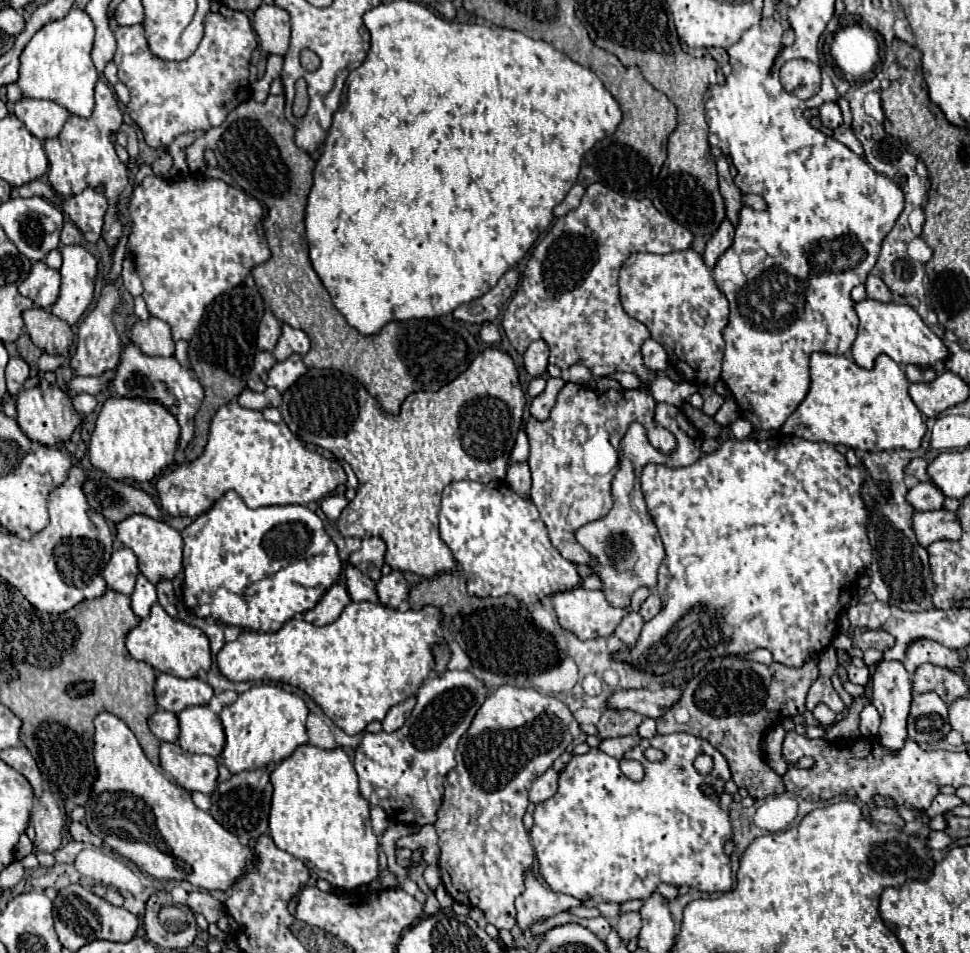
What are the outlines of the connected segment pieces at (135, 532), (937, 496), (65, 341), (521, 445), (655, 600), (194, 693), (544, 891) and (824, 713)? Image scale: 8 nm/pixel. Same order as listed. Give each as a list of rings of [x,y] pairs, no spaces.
[[[132,514],[116,524],[116,538],[138,558],[140,572],[152,582],[158,584],[160,578],[174,578],[182,570],[182,536],[178,530],[168,526],[162,520],[146,518],[144,514]]]
[[[920,482],[912,486],[906,494],[906,500],[914,510],[940,510],[944,502],[944,494],[930,482]]]
[[[30,308],[22,312],[30,340],[48,354],[64,354],[72,344],[72,330],[60,318],[54,318],[46,308]]]
[[[520,430],[518,432],[518,438],[516,438],[516,444],[512,448],[512,454],[510,454],[510,464],[516,464],[516,462],[526,462],[528,460],[528,438],[526,434]]]
[[[650,594],[648,600],[642,602],[642,606],[640,606],[640,614],[642,614],[644,620],[652,620],[660,612],[660,608],[662,608],[660,596],[658,594]]]
[[[158,674],[154,684],[156,704],[168,712],[182,712],[188,706],[204,706],[214,696],[212,688],[198,678],[176,678],[172,674]]]
[[[532,870],[526,872],[524,886],[526,886],[524,892],[516,898],[516,910],[518,910],[516,922],[524,932],[528,932],[534,926],[534,922],[538,922],[540,918],[548,918],[562,910],[584,904],[574,896],[552,892],[544,882],[536,878]]]
[[[816,704],[816,708],[812,710],[814,718],[822,724],[822,726],[830,726],[836,720],[836,714],[826,706],[826,704]]]

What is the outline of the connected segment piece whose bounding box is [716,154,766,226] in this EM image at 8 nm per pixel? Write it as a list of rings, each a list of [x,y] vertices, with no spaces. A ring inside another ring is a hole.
[[[722,154],[718,160],[716,160],[716,166],[718,166],[718,180],[720,180],[720,192],[724,196],[724,202],[726,202],[726,216],[730,218],[730,222],[736,226],[738,224],[738,210],[744,206],[744,204],[766,204],[762,196],[744,196],[732,182],[732,176],[730,176],[730,170],[728,170],[728,160],[726,156]]]

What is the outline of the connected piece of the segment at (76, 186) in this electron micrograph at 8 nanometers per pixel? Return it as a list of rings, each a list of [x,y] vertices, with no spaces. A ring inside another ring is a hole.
[[[104,80],[96,84],[96,106],[92,118],[84,120],[78,116],[70,116],[58,138],[44,142],[44,152],[48,156],[48,182],[56,190],[56,194],[70,198],[80,194],[86,188],[102,186],[102,194],[110,204],[116,204],[122,192],[128,186],[128,168],[120,162],[114,142],[110,140],[110,132],[116,132],[122,124],[122,112],[118,102],[114,100],[112,90]]]

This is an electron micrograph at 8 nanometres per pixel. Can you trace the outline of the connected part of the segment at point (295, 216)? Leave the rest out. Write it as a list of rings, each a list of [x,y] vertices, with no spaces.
[[[270,94],[266,102],[256,102],[256,100],[246,100],[240,104],[234,112],[228,114],[226,122],[218,128],[208,130],[202,138],[198,138],[188,150],[186,150],[186,160],[192,164],[192,148],[194,146],[206,146],[214,152],[218,166],[226,170],[238,186],[248,192],[250,196],[258,198],[266,206],[266,218],[262,226],[266,228],[266,240],[268,248],[272,252],[270,260],[264,264],[254,266],[252,276],[256,282],[258,292],[262,294],[265,305],[283,323],[293,328],[301,329],[308,334],[312,348],[304,356],[304,364],[308,368],[334,368],[346,374],[352,374],[358,378],[366,390],[380,402],[380,406],[390,412],[398,414],[402,400],[418,390],[430,390],[436,392],[444,384],[452,382],[458,374],[462,374],[468,364],[480,354],[476,338],[466,330],[462,322],[458,322],[454,316],[438,316],[438,318],[420,318],[420,320],[392,320],[388,322],[378,334],[364,336],[358,330],[354,330],[346,318],[336,310],[332,304],[326,288],[322,286],[318,274],[314,272],[310,258],[308,258],[308,240],[304,234],[304,210],[306,210],[306,198],[308,190],[312,186],[312,170],[314,170],[314,160],[310,158],[308,152],[298,150],[294,144],[294,126],[284,118],[285,99],[283,95]]]

